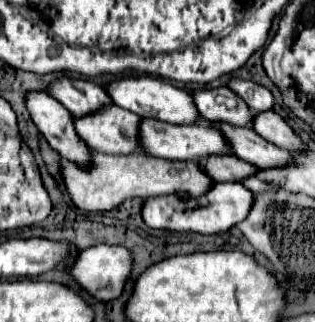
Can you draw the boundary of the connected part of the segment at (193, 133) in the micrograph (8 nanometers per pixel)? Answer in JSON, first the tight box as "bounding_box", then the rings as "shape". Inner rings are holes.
{"bounding_box":[139,119,231,161],"shape":[[[141,119],[139,123],[139,145],[155,157],[171,159],[171,161],[203,161],[203,157],[209,155],[231,155],[231,149],[227,141],[223,139],[221,131],[207,123],[195,123],[195,125],[167,125],[163,121],[155,119]]]}

